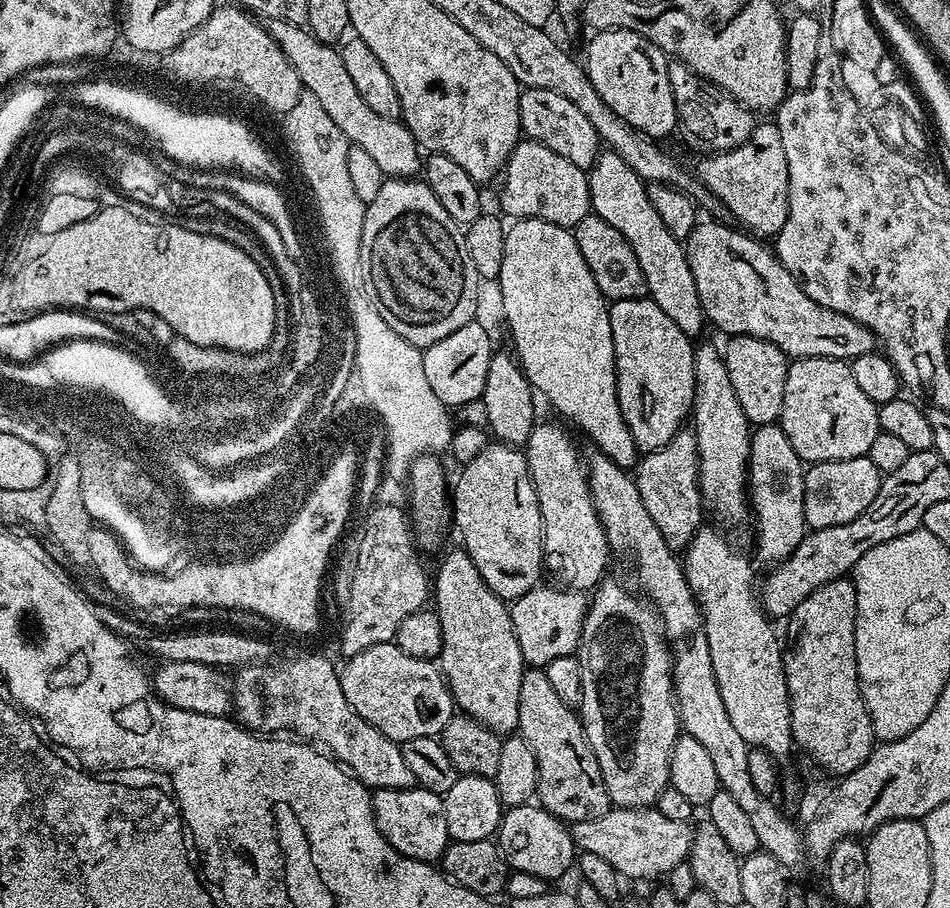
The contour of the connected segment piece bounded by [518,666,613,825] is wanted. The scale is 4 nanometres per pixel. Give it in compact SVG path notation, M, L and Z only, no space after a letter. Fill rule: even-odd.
M528 666L522 674L522 690L518 690L518 735L526 742L526 746L530 746L530 750L534 750L534 758L538 762L536 796L540 807L569 825L602 818L602 814L606 814L609 808L613 807L612 799L608 797L606 790L606 782L602 778L602 770L598 766L598 758L594 758L594 750L580 724L580 717L574 711L573 705L558 698L544 668Z

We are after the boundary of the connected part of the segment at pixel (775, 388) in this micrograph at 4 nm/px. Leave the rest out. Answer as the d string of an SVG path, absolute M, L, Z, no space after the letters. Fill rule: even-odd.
M734 336L727 341L728 345L723 345L722 351L724 354L724 361L726 362L726 374L730 374L730 382L734 386L734 394L738 394L738 402L742 406L742 410L746 414L749 425L759 426L762 424L774 424L779 421L782 414L782 398L786 394L786 374L788 373L788 366L790 363L789 357L785 356L782 350L778 350L778 346L774 346L770 342L766 342L762 338L750 338L749 336Z

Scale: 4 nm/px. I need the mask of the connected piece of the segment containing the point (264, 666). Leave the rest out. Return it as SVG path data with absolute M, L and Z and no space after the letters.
M292 656L289 660L272 663L246 664L231 677L230 708L235 719L243 727L257 734L295 734L301 741L311 742L331 753L369 790L378 788L402 790L417 787L413 772L407 768L406 762L402 759L400 744L386 738L382 730L370 726L370 722L366 722L366 718L362 718L362 714L358 714L354 706L346 702L346 694L342 694L342 682L337 665L332 665L324 656Z

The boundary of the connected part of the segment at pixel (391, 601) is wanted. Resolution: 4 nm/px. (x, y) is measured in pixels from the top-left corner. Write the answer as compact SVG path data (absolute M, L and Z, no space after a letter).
M376 504L373 509L354 530L352 528L347 533L340 548L342 554L336 576L336 598L340 604L342 620L340 648L345 657L358 654L370 646L393 643L398 626L402 626L410 614L419 612L430 600L430 576L424 573L424 564L416 553L417 545L414 543L414 529L409 513L401 506L385 504Z

